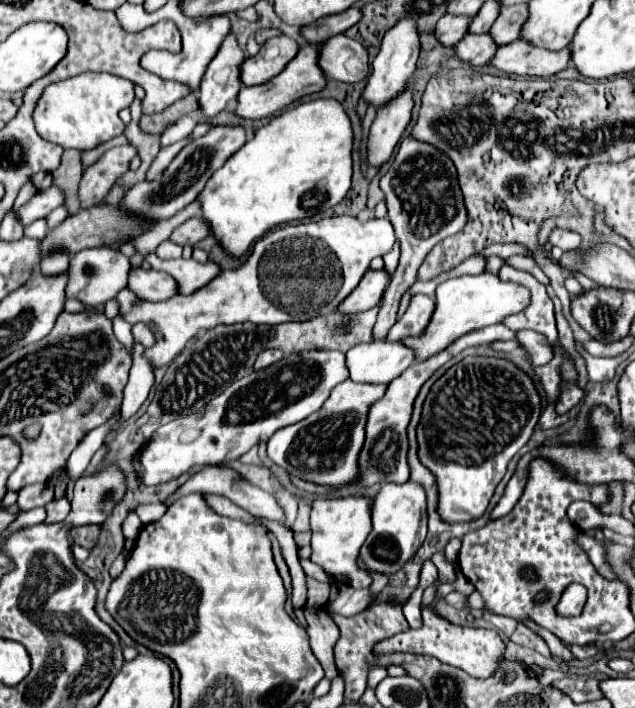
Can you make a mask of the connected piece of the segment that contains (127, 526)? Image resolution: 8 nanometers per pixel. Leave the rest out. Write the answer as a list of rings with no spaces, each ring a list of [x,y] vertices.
[[[129,514],[127,522],[123,524],[123,534],[125,534],[125,538],[137,538],[139,532],[141,532],[141,528],[143,528],[143,524],[137,518],[137,514]]]

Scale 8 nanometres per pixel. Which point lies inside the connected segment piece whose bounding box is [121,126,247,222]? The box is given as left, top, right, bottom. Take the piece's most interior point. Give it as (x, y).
(187, 175)

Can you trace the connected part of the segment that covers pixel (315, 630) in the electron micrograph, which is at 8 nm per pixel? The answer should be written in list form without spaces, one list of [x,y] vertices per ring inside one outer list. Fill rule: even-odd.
[[[324,607],[305,608],[304,615],[311,650],[324,668],[325,677],[332,680],[339,674],[333,656],[333,646],[340,636],[339,629]]]

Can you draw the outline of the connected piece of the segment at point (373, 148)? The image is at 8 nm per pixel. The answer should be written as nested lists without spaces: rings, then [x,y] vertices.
[[[409,84],[401,94],[377,110],[369,132],[369,164],[381,166],[391,158],[403,130],[411,122],[413,104],[413,84]]]

